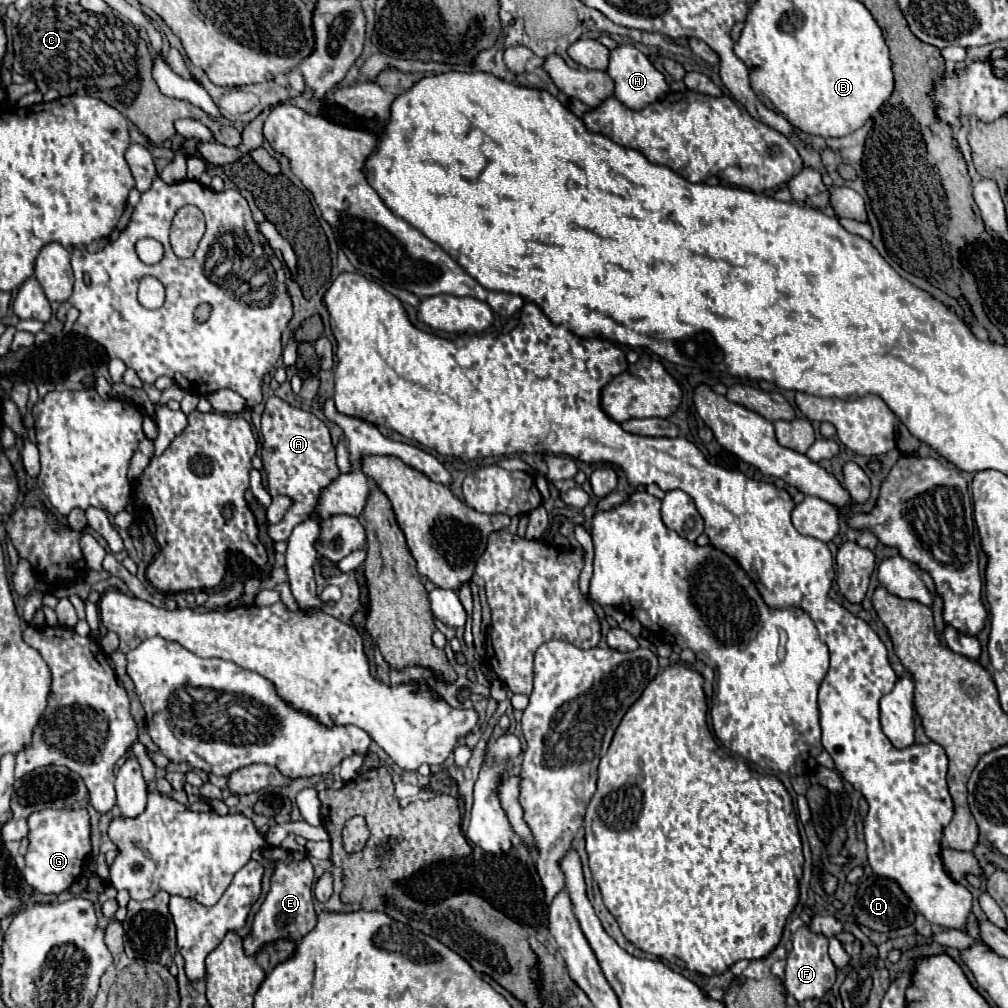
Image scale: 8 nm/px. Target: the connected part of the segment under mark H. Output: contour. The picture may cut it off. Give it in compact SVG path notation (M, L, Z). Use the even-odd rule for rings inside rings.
M620 45L618 49L614 49L610 53L610 67L608 67L608 75L614 79L616 89L614 89L614 97L628 105L628 109L644 109L644 105L650 105L652 101L660 101L666 97L666 93L670 91L668 81L664 79L664 75L650 63L650 59L640 53L636 47L632 45Z

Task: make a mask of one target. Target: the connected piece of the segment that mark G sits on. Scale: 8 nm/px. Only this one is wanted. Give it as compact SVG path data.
M86 807L80 809L42 809L28 817L28 851L24 881L46 895L60 895L82 875L92 851L92 827Z

